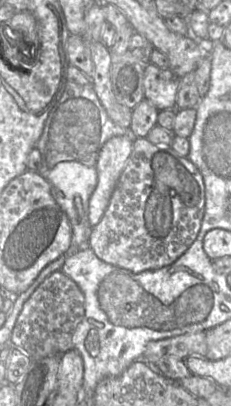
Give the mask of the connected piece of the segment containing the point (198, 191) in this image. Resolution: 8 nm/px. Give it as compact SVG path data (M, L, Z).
M175 136L171 145L168 146L156 146L146 138L136 138L133 140L131 154L112 192L108 206L100 221L95 226L93 226L88 240L88 248L90 248L100 260L110 265L124 268L133 273L148 270L158 270L174 263L193 244L198 236L204 216L205 185L202 174L200 173L198 168L187 158L189 148L189 140L180 136Z

